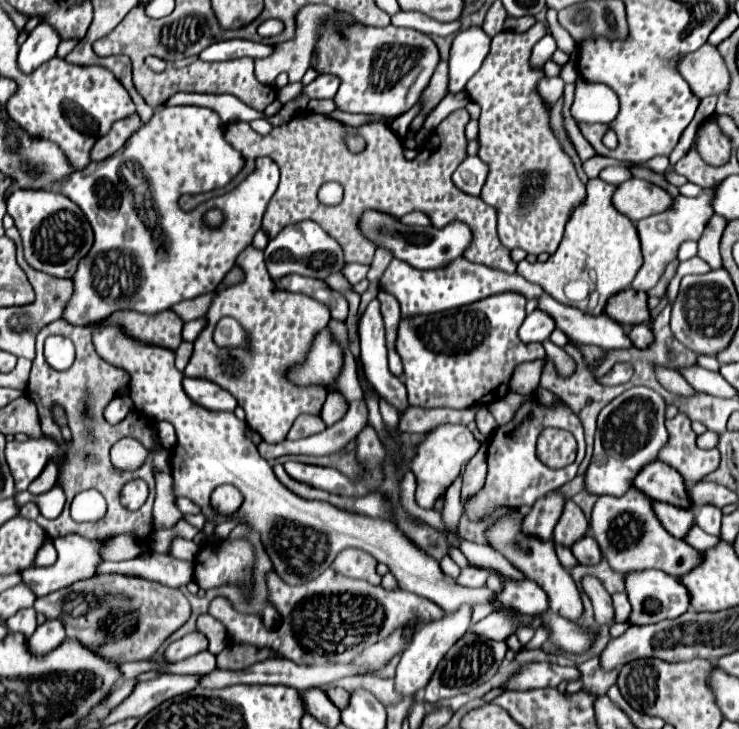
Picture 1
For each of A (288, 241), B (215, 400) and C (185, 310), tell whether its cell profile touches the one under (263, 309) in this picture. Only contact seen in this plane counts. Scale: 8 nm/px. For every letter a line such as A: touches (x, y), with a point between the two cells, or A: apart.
A: touches (265, 266)
B: touches (217, 385)
C: touches (210, 304)

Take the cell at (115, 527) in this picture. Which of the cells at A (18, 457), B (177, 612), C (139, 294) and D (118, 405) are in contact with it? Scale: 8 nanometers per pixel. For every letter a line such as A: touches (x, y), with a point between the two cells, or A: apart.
A: touches (58, 446)
B: apart
C: touches (77, 324)
D: touches (105, 416)

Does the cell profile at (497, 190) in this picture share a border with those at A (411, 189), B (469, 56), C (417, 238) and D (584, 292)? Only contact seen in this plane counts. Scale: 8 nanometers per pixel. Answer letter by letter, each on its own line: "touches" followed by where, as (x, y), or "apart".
A: touches (496, 223)
B: touches (481, 64)
C: apart
D: touches (567, 220)

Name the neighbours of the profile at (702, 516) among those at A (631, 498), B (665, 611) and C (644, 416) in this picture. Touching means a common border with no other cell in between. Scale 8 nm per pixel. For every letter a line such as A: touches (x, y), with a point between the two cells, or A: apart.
A: apart
B: apart
C: apart

